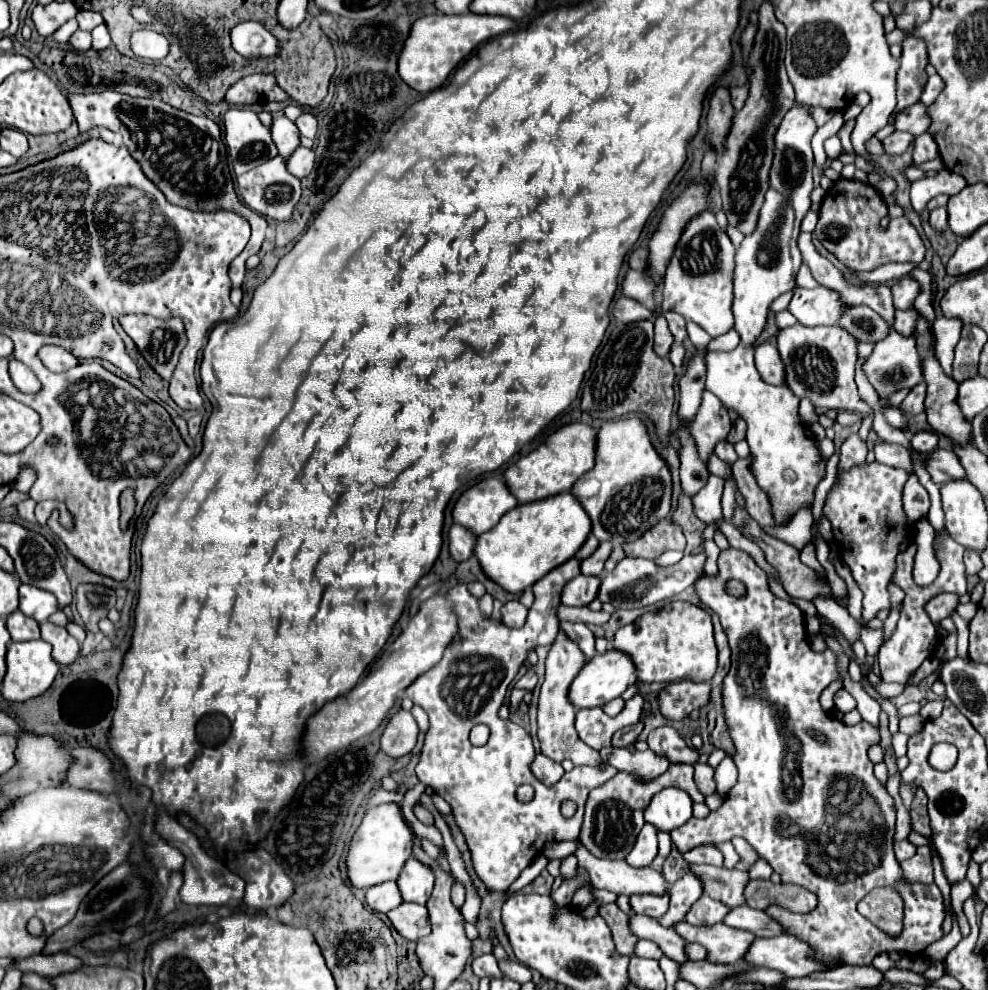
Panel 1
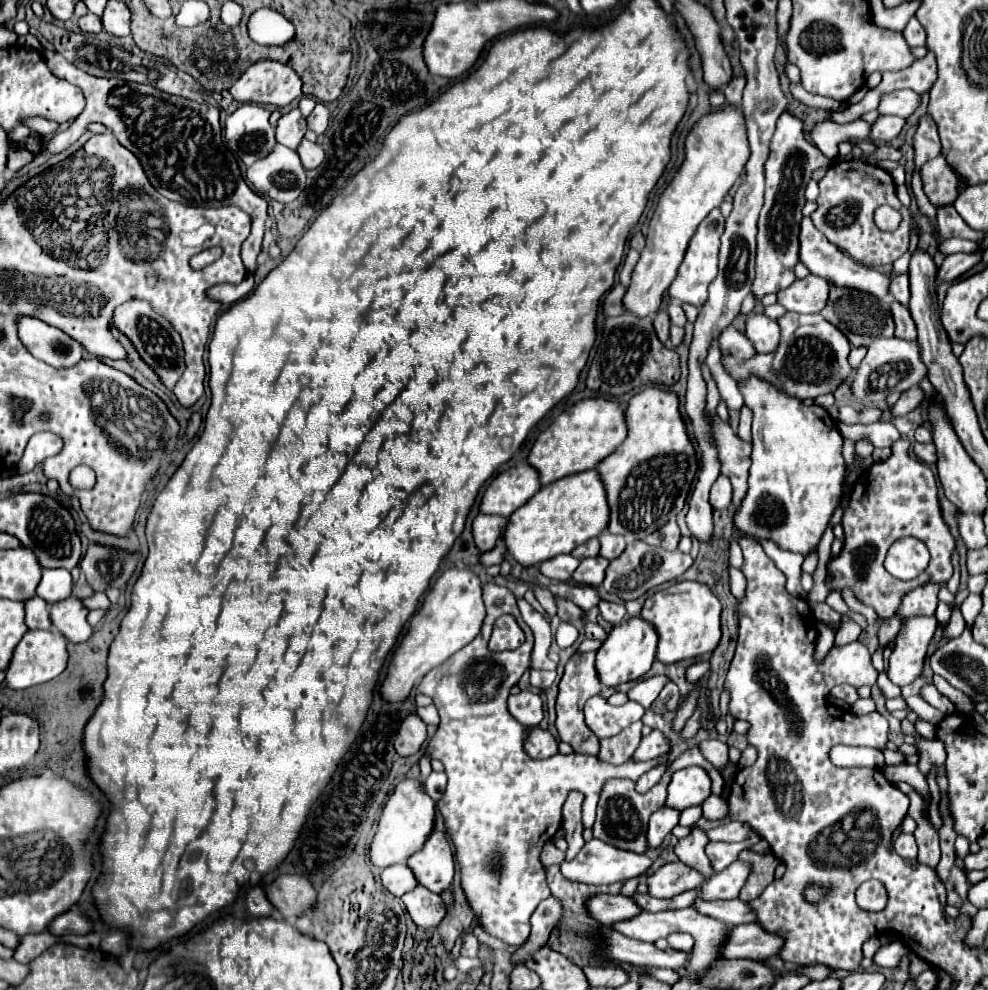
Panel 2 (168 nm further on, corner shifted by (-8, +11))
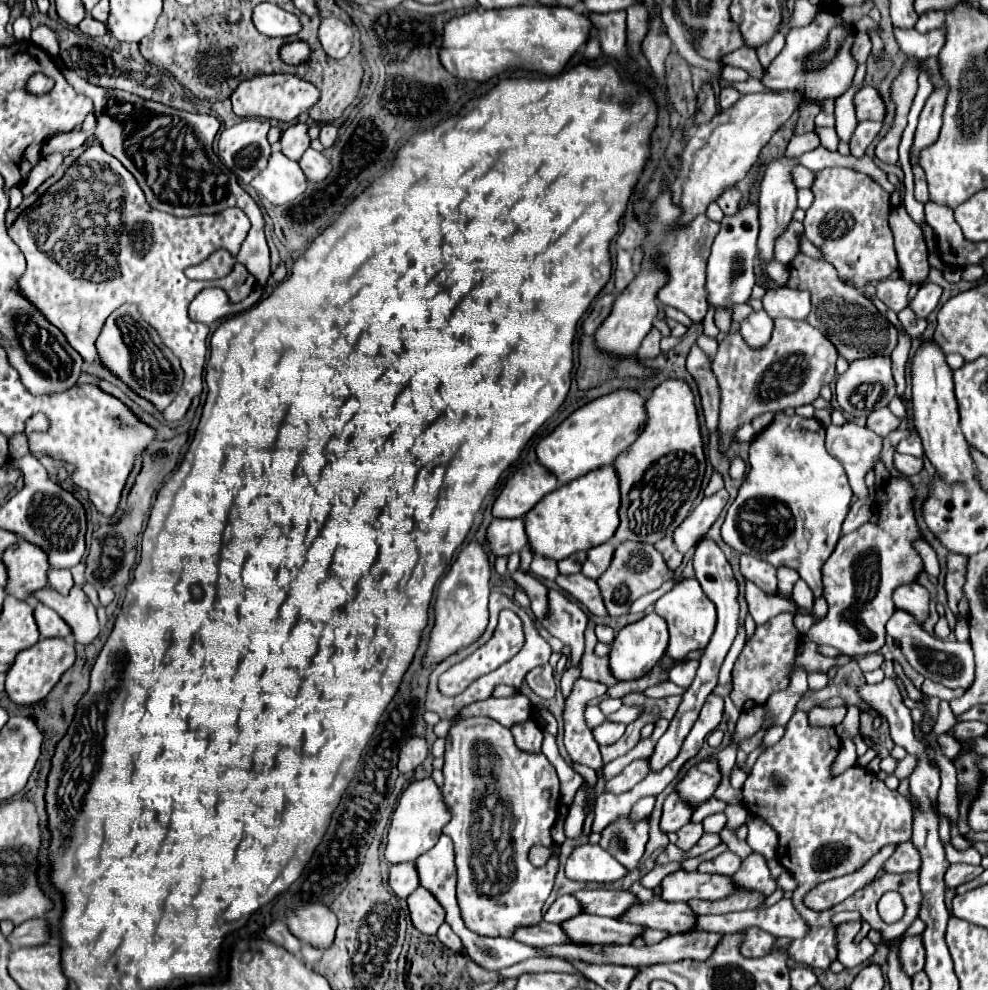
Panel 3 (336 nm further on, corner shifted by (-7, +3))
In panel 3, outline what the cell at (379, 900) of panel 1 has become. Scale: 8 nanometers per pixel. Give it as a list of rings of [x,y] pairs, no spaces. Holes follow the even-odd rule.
[[[395,864],[389,868],[389,886],[399,898],[407,898],[411,892],[419,888],[419,876],[415,872],[415,864]]]

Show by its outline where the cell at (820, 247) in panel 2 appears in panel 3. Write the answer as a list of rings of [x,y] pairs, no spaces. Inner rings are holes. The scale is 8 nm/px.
[[[793,220],[783,236],[779,236],[779,244],[775,248],[775,260],[783,264],[791,264],[793,258],[799,254],[799,244],[801,244],[801,234],[803,234],[803,224]]]

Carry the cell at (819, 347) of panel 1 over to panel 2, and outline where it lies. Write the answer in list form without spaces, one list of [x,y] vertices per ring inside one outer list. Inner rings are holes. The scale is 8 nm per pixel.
[[[786,312],[776,322],[780,326],[780,344],[776,352],[756,354],[748,360],[736,360],[734,356],[724,356],[722,366],[736,382],[744,382],[756,376],[760,380],[770,382],[774,388],[780,388],[788,396],[804,400],[834,392],[840,386],[840,382],[844,382],[852,374],[852,368],[848,364],[850,344],[846,336],[836,326],[826,322],[820,314]]]

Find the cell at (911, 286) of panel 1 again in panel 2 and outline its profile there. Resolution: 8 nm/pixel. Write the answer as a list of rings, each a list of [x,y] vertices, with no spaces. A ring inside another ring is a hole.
[[[900,274],[892,278],[890,284],[890,294],[900,302],[900,304],[908,304],[908,274]]]

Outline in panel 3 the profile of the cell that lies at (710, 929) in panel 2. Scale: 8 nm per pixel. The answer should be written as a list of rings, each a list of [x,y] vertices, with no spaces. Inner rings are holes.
[[[595,914],[575,916],[575,920],[563,922],[561,928],[571,936],[571,940],[589,944],[631,944],[647,930],[645,926]]]

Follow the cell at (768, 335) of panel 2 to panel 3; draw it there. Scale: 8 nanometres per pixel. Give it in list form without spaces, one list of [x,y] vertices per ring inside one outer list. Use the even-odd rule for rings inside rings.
[[[763,310],[753,312],[749,318],[741,322],[741,336],[753,350],[761,350],[771,340],[771,332],[773,332],[773,320]]]

